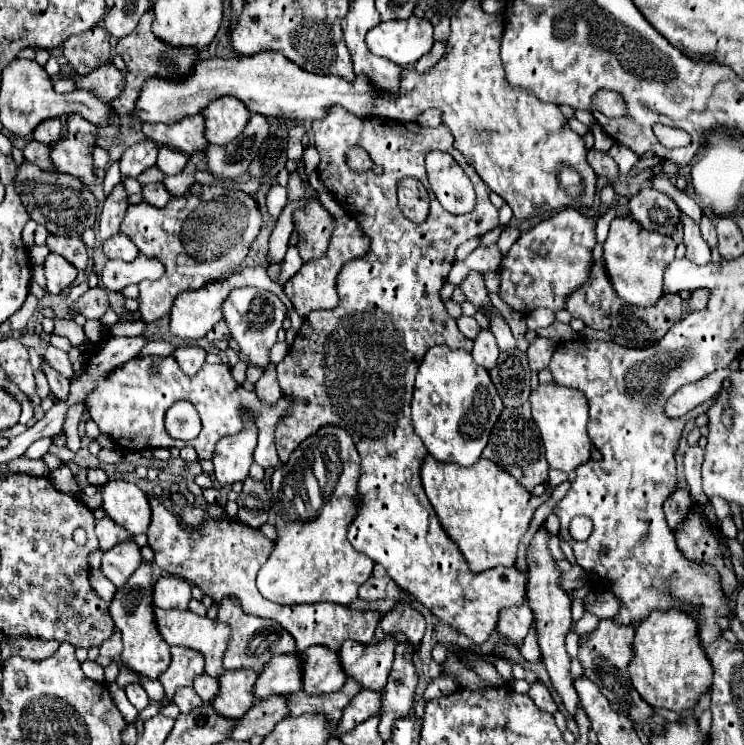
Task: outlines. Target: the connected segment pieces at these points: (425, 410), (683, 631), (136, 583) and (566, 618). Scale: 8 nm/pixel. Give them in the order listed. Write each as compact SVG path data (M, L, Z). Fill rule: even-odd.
M432 346L432 350L428 350L416 374L412 424L436 460L454 462L458 466L476 464L502 408L488 370L476 366L470 352L452 350L448 346Z
M676 608L672 610L652 610L652 614L640 620L634 644L634 656L628 664L628 676L632 686L654 708L668 708L678 714L690 712L700 694L708 692L712 686L712 666L698 638L698 624L690 614Z
M142 562L140 568L128 578L128 582L116 590L116 596L110 604L110 616L116 624L116 628L122 632L122 654L120 654L120 666L126 666L128 670L136 672L140 678L156 680L170 662L170 646L160 638L154 618L152 618L152 568L148 562Z
M540 528L534 534L534 540L532 540L530 548L528 548L528 594L526 594L528 600L526 602L534 612L536 630L538 630L538 642L540 642L540 650L542 650L542 662L546 664L552 686L556 690L560 690L560 696L562 696L562 702L564 702L566 710L574 716L578 694L576 694L572 678L570 678L570 658L568 658L566 646L564 646L564 638L566 638L568 628L572 624L570 598L560 588L560 570L556 570L556 562L548 552L548 540L550 540L548 532Z

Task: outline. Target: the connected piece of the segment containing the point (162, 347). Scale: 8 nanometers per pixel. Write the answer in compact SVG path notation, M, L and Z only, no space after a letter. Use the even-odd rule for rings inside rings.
M158 340L158 342L150 342L148 346L144 346L144 350L140 352L140 356L144 354L156 354L156 356L172 356L174 354L174 346L170 342L164 342L164 340Z

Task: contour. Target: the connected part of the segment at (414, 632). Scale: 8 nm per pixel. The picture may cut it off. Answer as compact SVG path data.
M398 602L388 614L382 616L380 626L376 628L376 636L374 640L380 642L386 636L394 636L394 634L404 634L404 642L408 642L408 646L412 646L414 650L418 648L418 642L424 636L424 628L426 622L422 618L420 612L412 610L410 604L402 604Z

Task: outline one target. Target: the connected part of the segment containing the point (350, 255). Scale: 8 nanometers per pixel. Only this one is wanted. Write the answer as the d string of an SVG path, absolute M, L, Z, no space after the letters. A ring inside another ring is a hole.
M324 192L324 194L320 194L320 202L324 206L328 206L332 216L336 218L336 230L332 234L328 252L322 258L316 258L316 260L310 260L308 264L304 264L300 268L300 272L284 284L286 296L290 298L290 302L294 304L294 308L298 310L298 314L302 318L306 318L312 310L330 310L330 308L334 308L338 304L336 276L338 276L340 268L348 260L354 260L354 258L360 258L362 254L366 254L368 248L370 248L370 238L362 232L362 228L356 222L356 218L352 218L350 214L346 214L346 210L342 210L342 206L336 202L336 198L332 198L328 192Z

